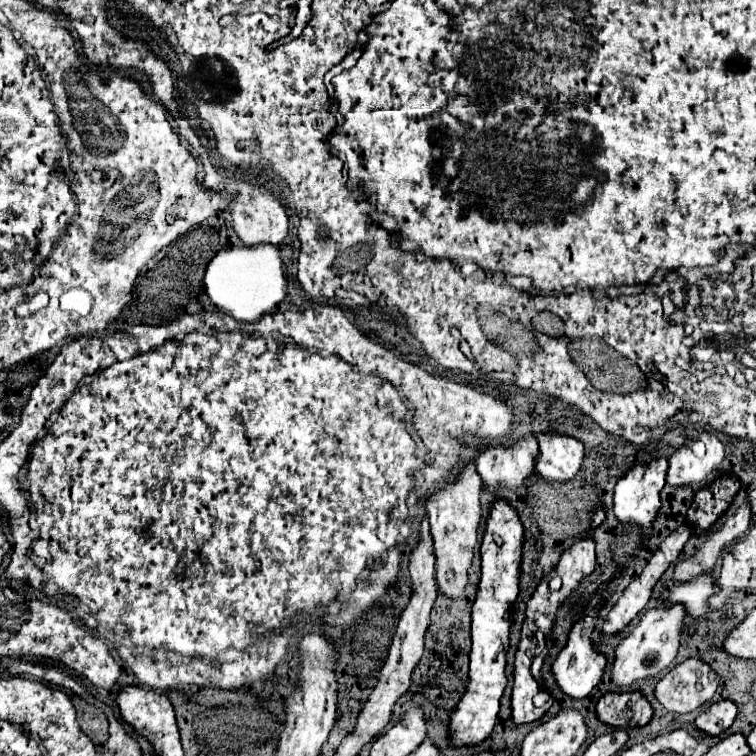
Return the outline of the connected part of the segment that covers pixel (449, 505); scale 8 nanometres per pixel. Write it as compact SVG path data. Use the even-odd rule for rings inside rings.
M468 461L466 467L456 477L456 481L452 481L446 489L428 495L424 501L430 517L430 529L434 537L434 549L436 549L438 587L450 599L462 597L462 591L466 589L466 583L468 583L468 567L472 565L476 531L480 523L480 489L482 489L482 479L474 463Z

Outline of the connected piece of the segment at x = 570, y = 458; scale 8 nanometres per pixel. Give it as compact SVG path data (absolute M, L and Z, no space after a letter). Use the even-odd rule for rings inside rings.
M550 433L538 437L540 449L536 455L536 471L548 481L570 481L578 475L584 445L568 435Z

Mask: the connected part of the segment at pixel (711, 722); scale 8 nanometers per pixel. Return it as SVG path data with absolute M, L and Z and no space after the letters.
M718 701L718 703L710 705L708 711L698 715L694 725L702 733L714 737L714 735L720 735L722 731L726 731L734 723L734 717L736 717L736 705L732 701Z

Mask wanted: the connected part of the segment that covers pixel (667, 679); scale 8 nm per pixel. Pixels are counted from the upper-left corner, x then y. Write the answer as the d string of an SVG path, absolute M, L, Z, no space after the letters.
M686 659L668 671L654 689L656 699L672 713L690 713L712 699L718 675L700 659Z

